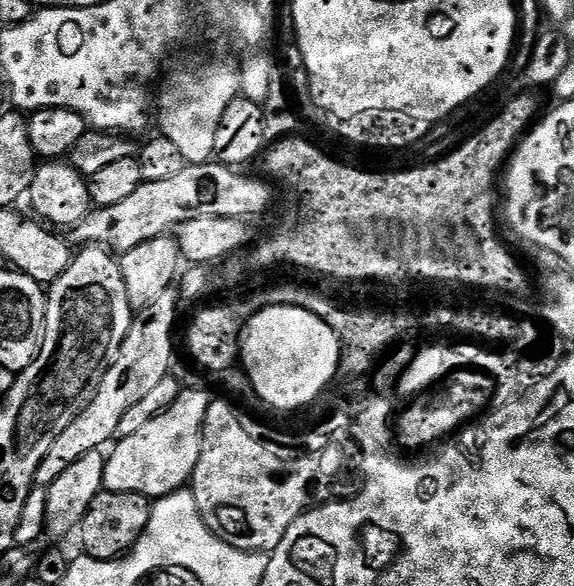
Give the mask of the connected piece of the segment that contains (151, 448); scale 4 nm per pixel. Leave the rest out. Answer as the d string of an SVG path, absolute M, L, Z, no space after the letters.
M184 387L179 397L164 412L157 414L153 422L148 422L141 426L141 430L122 437L107 456L104 489L108 492L132 492L152 498L180 491L190 481L197 466L205 414L209 414L212 399L212 393L202 392L199 388Z

